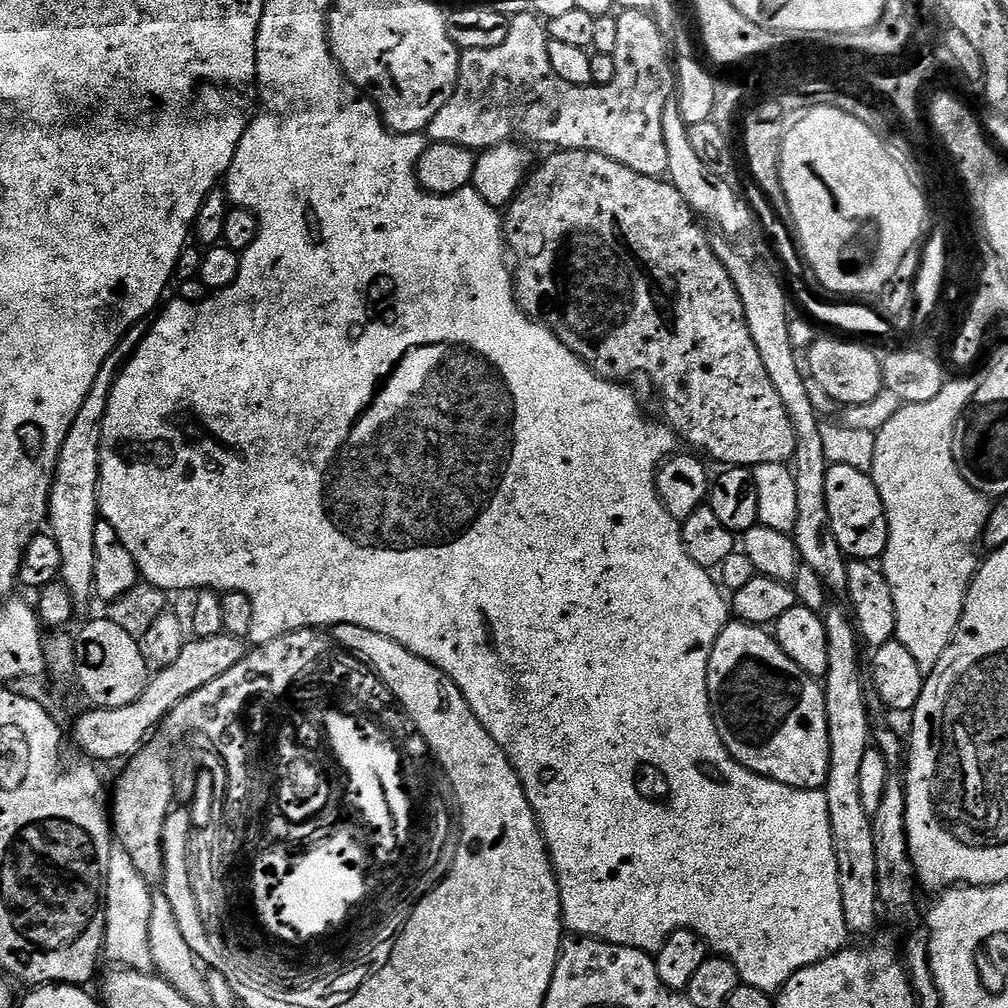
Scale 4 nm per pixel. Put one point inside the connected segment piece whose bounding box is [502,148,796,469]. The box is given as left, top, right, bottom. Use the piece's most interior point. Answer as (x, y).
(613, 262)

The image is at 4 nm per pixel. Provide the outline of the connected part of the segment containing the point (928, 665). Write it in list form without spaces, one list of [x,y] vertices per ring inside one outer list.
[[[948,380],[945,381],[945,384],[938,392],[937,397],[932,398],[928,402],[924,403],[916,403],[916,404],[905,404],[901,405],[901,408],[886,424],[884,424],[883,428],[876,432],[876,448],[874,448],[874,460],[872,471],[870,473],[872,481],[875,482],[875,486],[878,487],[879,497],[882,498],[883,508],[886,510],[886,518],[887,518],[887,548],[884,551],[884,555],[880,559],[880,569],[884,573],[884,577],[886,578],[886,582],[890,582],[890,594],[894,594],[894,614],[896,615],[896,638],[895,640],[899,642],[902,646],[906,646],[906,650],[910,650],[910,655],[914,657],[914,662],[918,662],[918,670],[922,670],[924,673],[930,673],[934,670],[934,666],[938,666],[938,658],[942,658],[942,654],[945,650],[947,650],[952,645],[952,639],[954,638],[954,634],[956,633],[956,627],[958,626],[958,622],[962,618],[962,614],[964,613],[964,603],[966,602],[966,594],[968,593],[968,586],[971,584],[973,578],[976,576],[976,569],[978,567],[978,559],[976,560],[976,544],[978,548],[978,543],[981,541],[981,538],[984,535],[985,524],[989,520],[989,514],[992,509],[991,501],[989,497],[984,496],[982,493],[974,490],[972,486],[965,482],[965,479],[962,478],[962,474],[957,469],[957,464],[954,462],[953,456],[953,436],[956,433],[956,426],[959,418],[963,415],[965,409],[968,408],[968,405],[972,403],[972,398],[976,393],[976,384],[975,381],[972,380]]]

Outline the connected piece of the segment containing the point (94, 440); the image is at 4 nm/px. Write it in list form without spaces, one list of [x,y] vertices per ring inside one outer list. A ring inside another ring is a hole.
[[[147,323],[134,325],[118,342],[118,346],[114,346],[110,358],[102,362],[102,370],[98,370],[98,378],[94,378],[94,386],[90,386],[90,394],[86,394],[82,410],[74,414],[74,426],[70,426],[66,442],[62,442],[62,450],[58,454],[58,462],[52,475],[46,524],[54,542],[58,544],[59,553],[62,554],[60,580],[72,595],[72,603],[76,606],[86,603],[88,599],[92,600],[94,596],[94,530],[100,511],[100,439],[102,422],[106,418],[106,406],[120,371],[124,369],[124,365],[128,363],[146,333]]]

